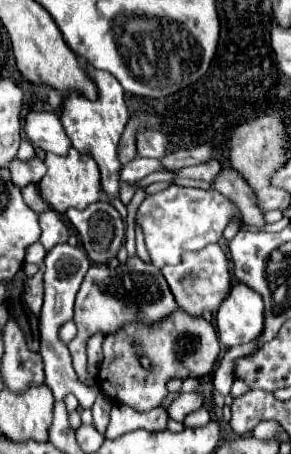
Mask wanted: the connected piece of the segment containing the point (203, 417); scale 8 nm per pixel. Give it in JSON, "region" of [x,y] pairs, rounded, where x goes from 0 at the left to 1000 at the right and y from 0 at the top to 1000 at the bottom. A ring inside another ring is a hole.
{"region":[[[684,903],[684,907],[663,907],[656,916],[643,916],[636,925],[629,925],[629,934],[649,943],[649,938],[704,938],[711,930],[725,925],[725,916],[718,916],[718,903]]]}

